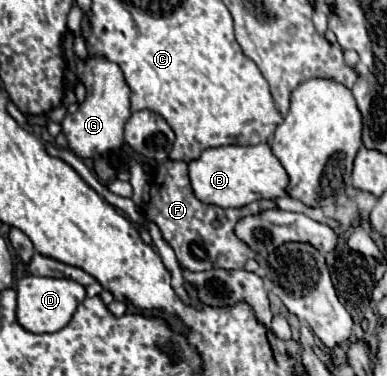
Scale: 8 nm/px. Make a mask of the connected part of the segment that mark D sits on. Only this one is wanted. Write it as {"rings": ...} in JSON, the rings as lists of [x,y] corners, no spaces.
{"rings":[[[29,274],[17,282],[17,320],[25,330],[33,334],[57,332],[69,324],[75,308],[83,302],[83,298],[85,298],[85,288],[73,280]]]}

